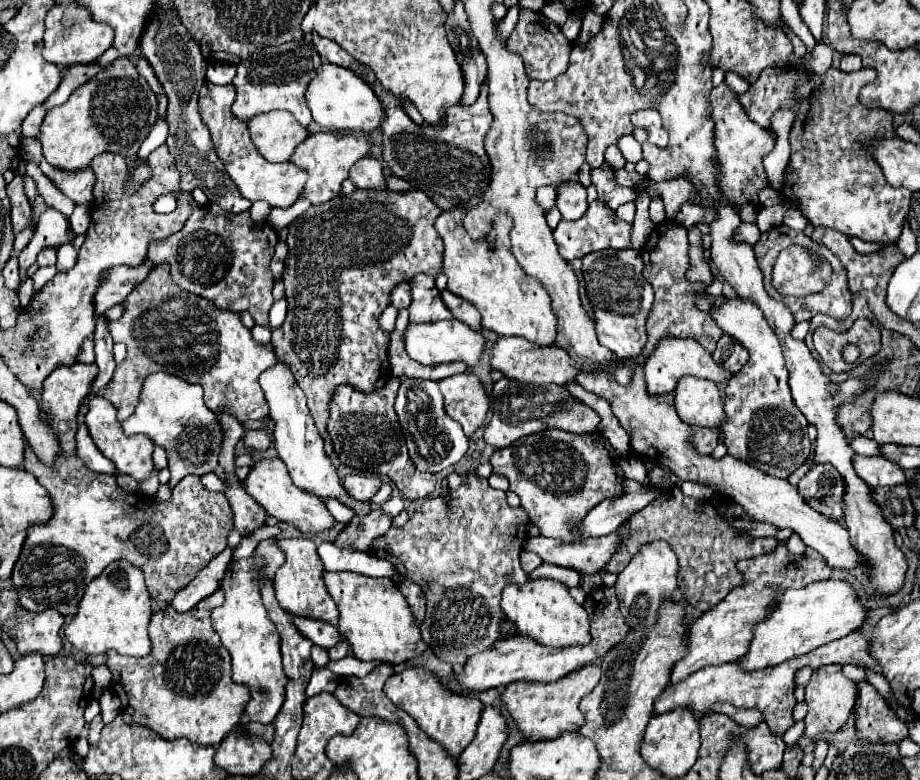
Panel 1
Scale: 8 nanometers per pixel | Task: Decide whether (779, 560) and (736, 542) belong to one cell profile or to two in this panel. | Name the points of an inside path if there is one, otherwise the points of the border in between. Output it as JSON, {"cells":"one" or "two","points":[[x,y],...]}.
{"cells":"two","points":[[725,597],[734,587],[742,586],[745,583],[743,573],[738,567],[740,561],[754,560],[758,557],[774,553],[781,542]]}

